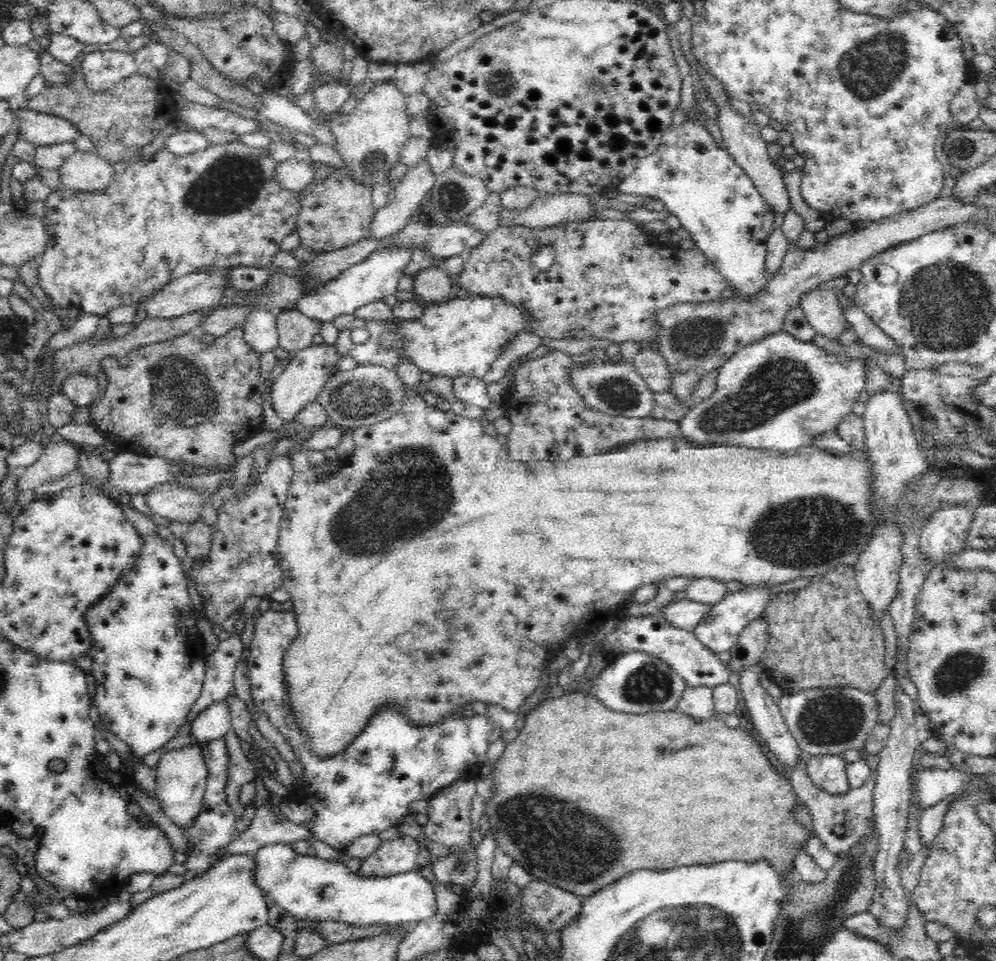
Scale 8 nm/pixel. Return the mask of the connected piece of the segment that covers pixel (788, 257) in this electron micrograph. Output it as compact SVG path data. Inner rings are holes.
M951 196L939 197L921 207L900 211L880 220L873 220L872 222L867 222L864 226L859 225L859 227L855 227L849 232L830 237L828 242L824 242L824 244L817 243L807 249L796 246L791 247L785 254L780 269L771 276L770 282L760 292L761 296L756 301L740 301L740 299L733 297L706 303L679 303L666 308L657 317L659 324L662 326L662 331L656 343L660 344L660 348L657 350L667 359L669 368L674 374L673 380L675 382L672 384L670 392L678 395L684 405L692 406L697 401L693 394L694 388L696 388L696 384L703 376L714 369L724 367L724 364L727 364L728 360L736 352L761 342L772 334L781 332L786 312L792 306L796 306L806 293L817 288L818 284L831 282L834 278L838 278L840 274L848 272L848 270L859 270L864 262L870 260L876 254L880 254L884 250L890 250L890 248L894 248L894 246L898 246L902 242L914 240L919 236L924 236L926 233L934 232L950 225L960 224L962 221L972 218L976 212L978 212L978 208L973 206L973 204L962 204Z

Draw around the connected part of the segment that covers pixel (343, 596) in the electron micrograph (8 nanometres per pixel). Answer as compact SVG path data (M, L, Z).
M421 396L416 398L408 398L404 408L394 417L382 420L373 425L360 425L350 431L355 441L355 451L351 454L344 466L335 472L326 473L322 469L311 468L305 472L295 472L291 476L291 485L288 491L287 499L283 502L284 512L282 522L279 526L279 535L277 542L277 551L281 554L281 565L283 570L283 587L289 592L291 601L293 602L293 611L297 623L297 635L294 637L292 644L286 649L281 662L281 674L283 674L283 692L285 692L285 706L293 718L293 724L299 728L302 737L307 740L307 750L317 758L322 760L330 760L334 756L338 756L366 730L366 726L370 724L372 716L376 712L384 712L384 708L397 708L401 712L401 718L405 718L411 726L434 726L440 720L458 718L464 719L464 710L470 708L470 704L474 702L483 702L484 704L496 704L504 710L517 712L518 708L522 708L542 683L542 674L546 670L546 665L549 662L550 656L556 654L548 654L554 652L556 648L564 646L564 642L570 640L579 640L585 637L590 631L588 628L594 628L598 624L606 624L608 620L621 616L625 603L632 598L633 592L644 584L653 584L656 580L666 580L674 577L687 577L689 580L698 578L712 578L722 582L738 581L744 586L754 584L755 586L778 586L789 581L794 581L800 577L815 577L817 574L828 572L830 569L836 568L841 564L857 563L857 558L866 548L870 540L871 530L875 527L875 518L871 514L871 488L869 478L869 464L867 464L866 456L863 453L855 452L852 456L838 456L824 449L820 450L815 446L807 447L796 452L796 454L782 454L781 452L772 452L756 450L752 448L741 447L694 447L694 444L680 439L651 439L648 441L638 441L632 445L624 446L615 449L606 454L598 454L594 456L578 456L572 460L565 462L532 460L528 463L522 461L513 461L509 457L509 452L506 446L502 446L497 438L492 438L479 419L464 418L456 414L451 409L447 412L438 409L436 406L426 404L426 401Z

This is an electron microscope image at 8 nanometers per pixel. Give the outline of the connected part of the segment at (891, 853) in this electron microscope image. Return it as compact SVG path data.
M902 686L896 692L898 697L898 714L894 720L890 721L892 725L892 734L890 734L886 746L878 753L880 758L876 772L875 788L873 790L874 807L873 813L877 820L876 829L881 837L881 850L875 857L876 864L876 892L872 898L869 912L876 916L883 926L896 927L899 929L907 922L909 910L909 895L904 884L902 884L901 855L906 850L904 847L908 830L909 821L909 803L911 802L910 791L910 772L912 772L912 762L914 762L914 752L919 745L916 737L916 727L914 727L916 710L918 705L904 692Z

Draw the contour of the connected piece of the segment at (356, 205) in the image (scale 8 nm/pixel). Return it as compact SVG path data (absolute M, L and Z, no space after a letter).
M336 169L324 179L299 192L302 210L296 232L300 244L317 253L332 252L368 238L377 208L372 205L372 188L356 184L342 169Z

